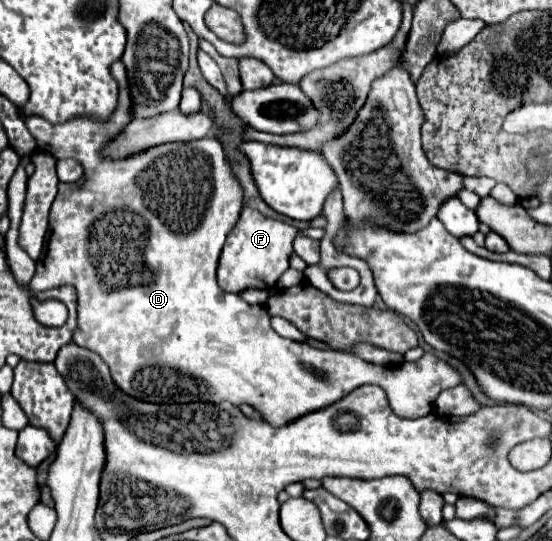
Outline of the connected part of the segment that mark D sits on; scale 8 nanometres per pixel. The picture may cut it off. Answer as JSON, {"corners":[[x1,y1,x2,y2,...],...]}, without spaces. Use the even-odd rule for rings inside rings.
{"corners":[[117,60,113,64,113,76,119,82,119,108,115,110,115,116,111,116,111,120,107,120,107,124,95,124,93,120,87,120,87,124,27,124,31,136,37,142,37,148,41,152,49,152,51,156,55,156,57,160,63,158,75,158,81,162,83,166,83,176,79,178,79,182,62,183,58,185,58,192,51,206,51,214,49,214,49,226,51,230,46,232,43,251,36,262,36,271,29,283,30,290,33,292,41,292,41,290,49,290,61,284,71,284,77,290,77,340,73,340,75,344,83,346,83,348,91,348,93,352,99,352,99,356,103,356,103,360,109,364,111,368,111,376,115,380,115,384,119,384,119,388,123,388,123,392,127,392,129,396,135,396,139,400,147,400,147,402,157,402,157,404,167,404,167,402,231,402,233,406,241,406,241,404,249,404,253,406,261,418,275,426,281,428,285,424,291,424,295,420,299,420,301,416,321,410,325,406,331,406,335,402,339,402,341,398,345,398,349,392,353,392,359,386,365,384,377,384,385,390,387,398,389,398,389,406,391,410,401,416,401,418,421,418,431,414,433,404,439,396,441,390,453,388,463,384,463,376,445,360,439,360,435,354,427,352,423,354,421,360,417,362,401,362,399,366,375,366,369,364,365,360,361,360,359,356,353,356,349,352,339,352,339,350,331,350,331,348,313,348,305,342,293,342,287,340,279,334,273,332,271,324,269,324,269,314,263,306,259,304,247,304,239,294,229,294,223,292,217,286,217,278,215,278,215,270,217,270,217,260,221,254,221,248,225,244,227,234,231,232,231,228,237,224,241,208,243,208,243,188,239,184,239,180,235,178,223,146,217,138,201,138,201,140,191,140,191,142,171,142,171,144,159,144,153,148,147,148,143,152,131,154,127,158,107,158,103,156,103,148,113,140,115,132,121,132,131,120,131,92,129,92,129,80,127,80,127,70,125,64,121,60],[133,264,135,268,139,264,143,264,153,278,133,278]]}

